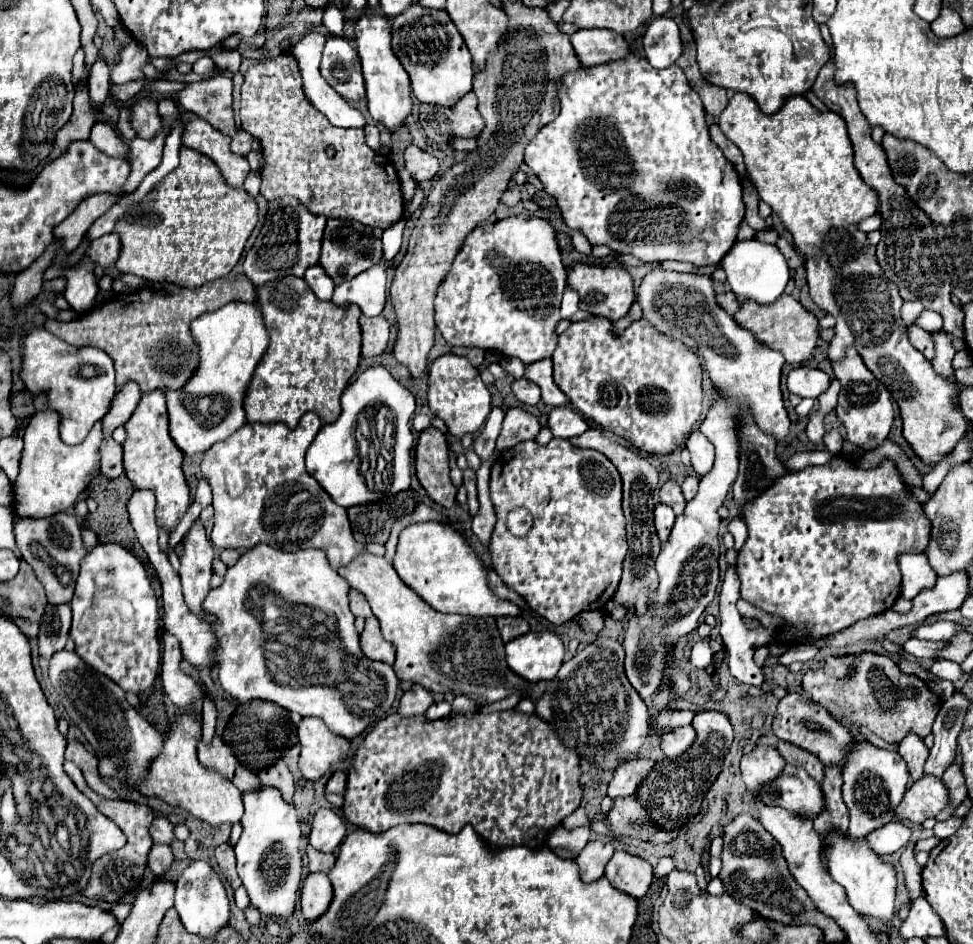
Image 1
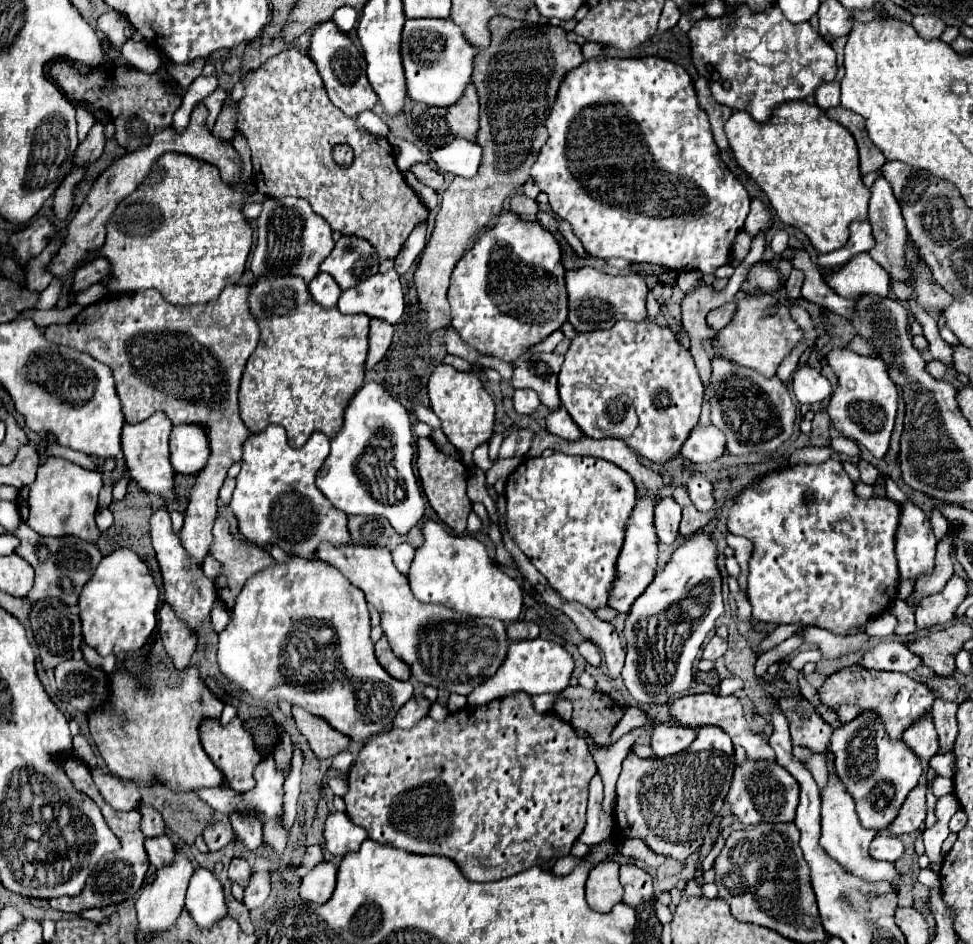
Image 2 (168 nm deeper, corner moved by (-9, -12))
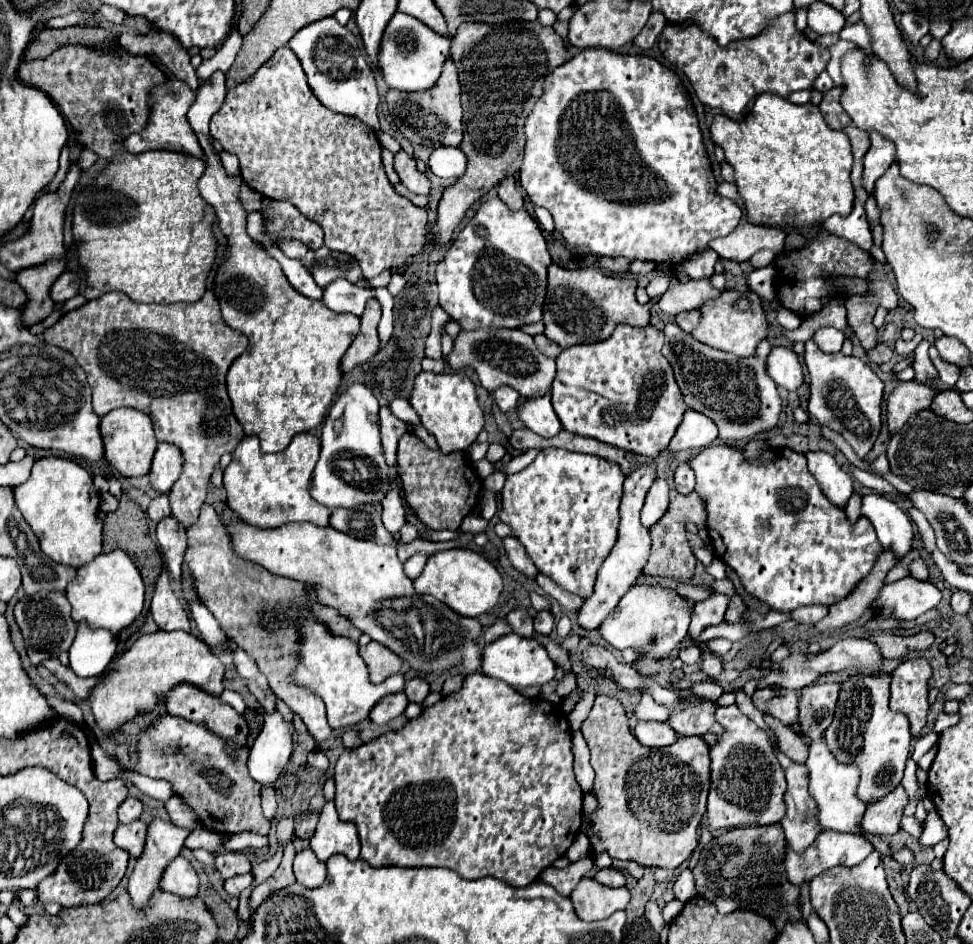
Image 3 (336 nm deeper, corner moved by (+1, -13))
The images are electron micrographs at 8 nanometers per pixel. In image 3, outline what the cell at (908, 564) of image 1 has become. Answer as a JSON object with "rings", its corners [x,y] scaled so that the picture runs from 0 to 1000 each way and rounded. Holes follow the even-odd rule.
{"rings":[[[892,522],[886,524],[886,546],[898,556],[902,573],[909,582],[929,590],[937,582],[937,554],[935,548],[915,529]]]}

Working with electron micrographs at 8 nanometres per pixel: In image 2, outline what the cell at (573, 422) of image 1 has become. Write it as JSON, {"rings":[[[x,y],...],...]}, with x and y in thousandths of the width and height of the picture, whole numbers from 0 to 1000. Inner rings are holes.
{"rings":[[[573,432],[573,434],[565,436],[561,441],[561,451],[563,451],[565,460],[576,462],[576,464],[586,466],[586,468],[590,468],[590,466],[594,466],[594,464],[600,462],[598,456],[594,453],[594,449],[586,443],[586,439],[580,432]]]}

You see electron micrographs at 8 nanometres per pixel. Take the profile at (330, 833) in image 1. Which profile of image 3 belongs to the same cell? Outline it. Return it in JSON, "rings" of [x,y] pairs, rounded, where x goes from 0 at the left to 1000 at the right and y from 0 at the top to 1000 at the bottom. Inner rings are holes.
{"rings":[[[337,849],[331,855],[327,876],[319,889],[319,897],[331,914],[335,914],[345,904],[356,906],[360,912],[370,910],[370,891],[366,885],[366,876],[347,868],[343,849]]]}

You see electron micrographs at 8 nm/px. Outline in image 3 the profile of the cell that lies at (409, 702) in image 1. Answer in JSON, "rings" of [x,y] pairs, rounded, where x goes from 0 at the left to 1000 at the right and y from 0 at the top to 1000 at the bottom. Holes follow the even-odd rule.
{"rings":[[[413,732],[407,736],[397,736],[395,740],[391,740],[391,745],[386,745],[386,751],[382,751],[382,757],[378,757],[378,760],[382,762],[382,766],[395,768],[395,766],[407,762],[409,757],[413,757],[417,747],[419,747],[419,740]]]}

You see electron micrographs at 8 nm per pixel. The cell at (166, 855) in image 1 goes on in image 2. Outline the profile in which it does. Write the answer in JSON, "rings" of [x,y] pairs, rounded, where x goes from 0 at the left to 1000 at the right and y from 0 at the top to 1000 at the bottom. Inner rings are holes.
{"rings":[[[169,883],[166,888],[150,888],[150,903],[152,903],[154,915],[158,919],[166,919],[166,917],[175,917],[175,913],[179,911],[181,898],[177,890]]]}

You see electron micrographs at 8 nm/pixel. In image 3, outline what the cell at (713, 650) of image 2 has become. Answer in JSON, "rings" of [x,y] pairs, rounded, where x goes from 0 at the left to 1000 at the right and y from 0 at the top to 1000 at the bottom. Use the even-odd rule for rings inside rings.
{"rings":[[[711,683],[711,685],[703,685],[703,688],[697,690],[697,696],[699,696],[705,704],[717,702],[717,700],[719,700],[719,694],[721,694],[721,690],[719,690],[715,683]]]}

